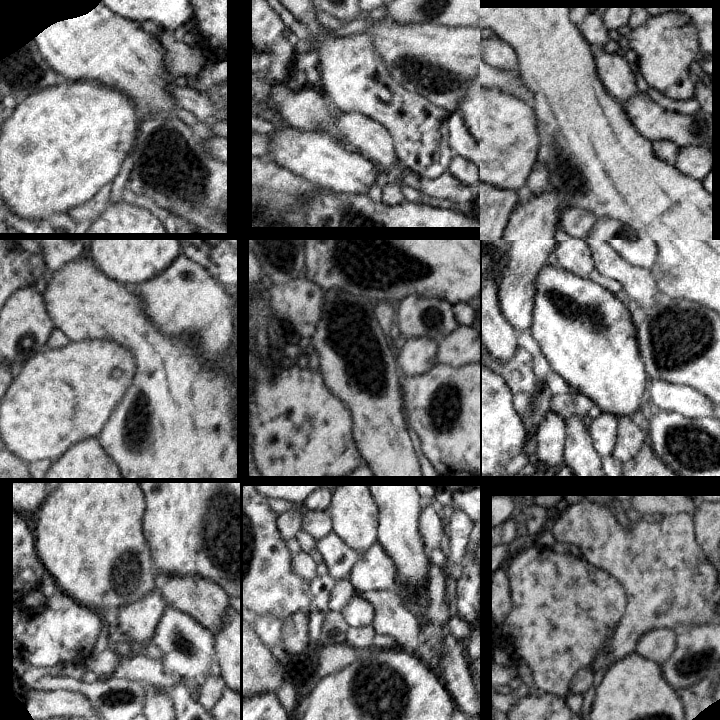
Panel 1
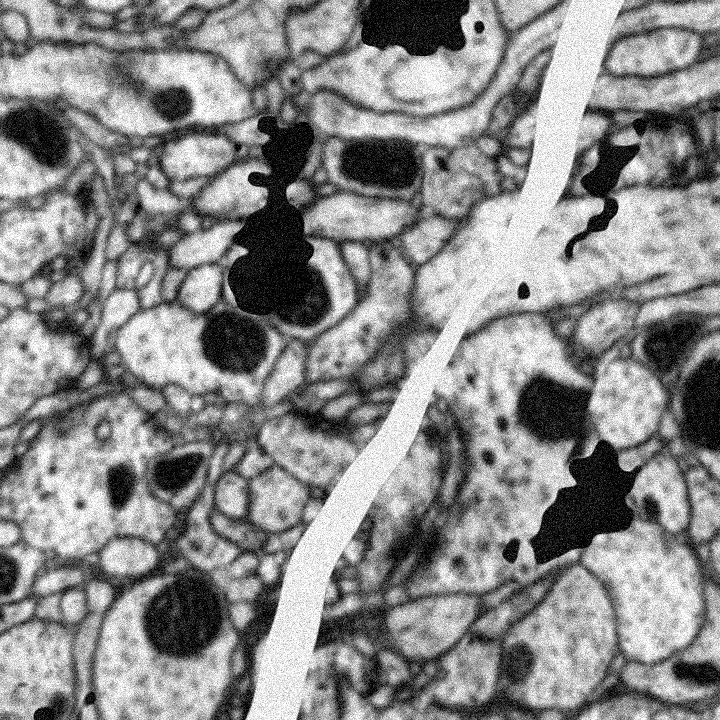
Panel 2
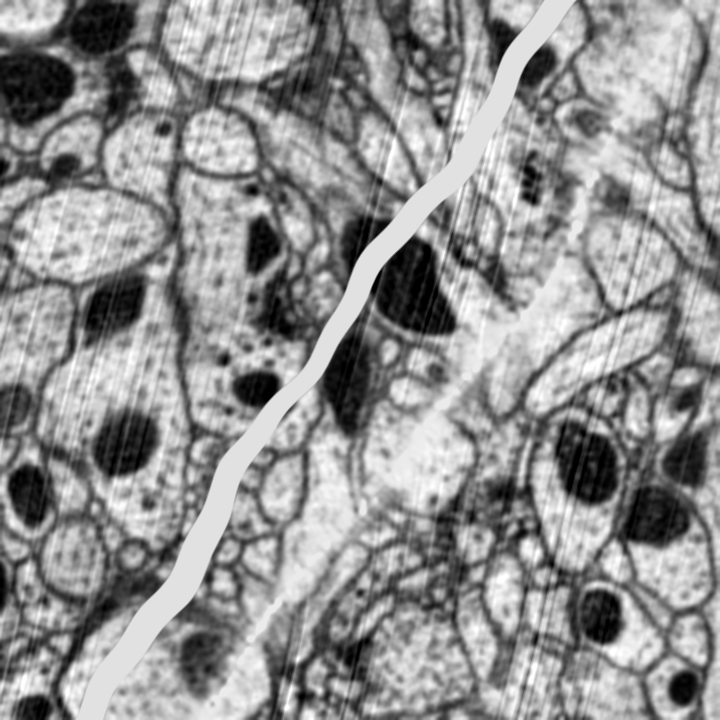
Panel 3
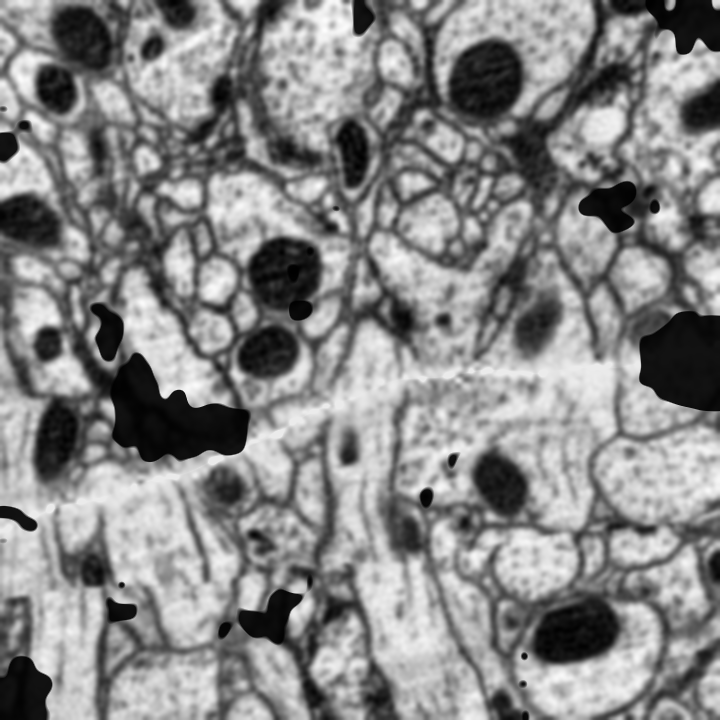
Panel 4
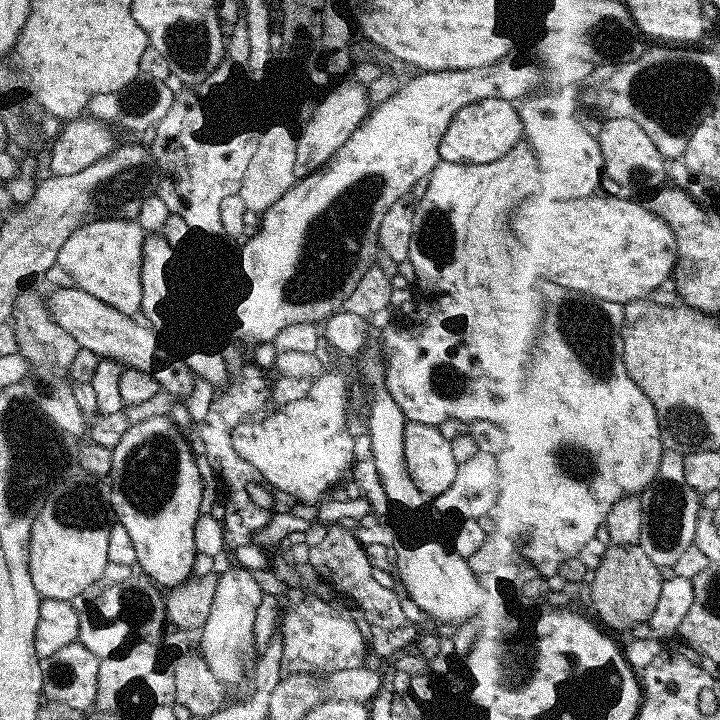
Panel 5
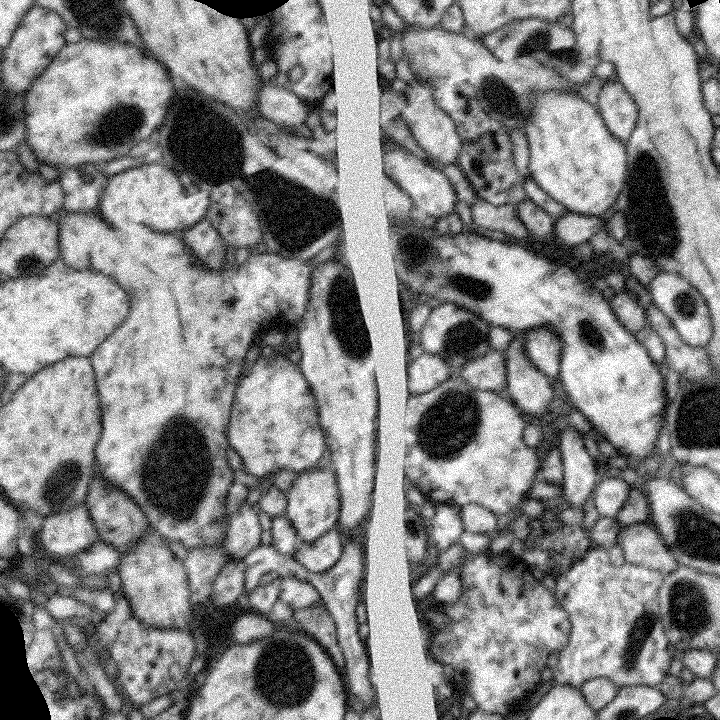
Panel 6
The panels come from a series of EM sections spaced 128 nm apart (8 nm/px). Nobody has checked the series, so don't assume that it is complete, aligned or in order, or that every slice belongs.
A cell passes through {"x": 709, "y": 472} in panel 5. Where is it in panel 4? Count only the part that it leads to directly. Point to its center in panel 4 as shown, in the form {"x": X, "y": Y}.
{"x": 636, "y": 274}

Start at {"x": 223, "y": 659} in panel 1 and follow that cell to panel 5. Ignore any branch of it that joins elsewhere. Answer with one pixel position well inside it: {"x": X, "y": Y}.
{"x": 626, "y": 585}

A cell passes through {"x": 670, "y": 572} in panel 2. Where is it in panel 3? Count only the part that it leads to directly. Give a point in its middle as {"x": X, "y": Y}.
{"x": 78, "y": 233}

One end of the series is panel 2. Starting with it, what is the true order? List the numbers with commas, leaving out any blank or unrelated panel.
2, 4, 6, 1, 3, 5

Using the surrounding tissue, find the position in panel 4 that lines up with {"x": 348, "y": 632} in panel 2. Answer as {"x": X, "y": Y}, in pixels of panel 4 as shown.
{"x": 548, "y": 187}

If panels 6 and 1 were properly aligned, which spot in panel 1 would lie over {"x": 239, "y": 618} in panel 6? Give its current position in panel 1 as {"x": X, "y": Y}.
{"x": 315, "y": 651}

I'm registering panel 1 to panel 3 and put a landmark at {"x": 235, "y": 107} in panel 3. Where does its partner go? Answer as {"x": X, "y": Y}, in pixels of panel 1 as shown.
{"x": 117, "y": 200}

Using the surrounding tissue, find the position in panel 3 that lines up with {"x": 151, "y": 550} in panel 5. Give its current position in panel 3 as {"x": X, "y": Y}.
{"x": 586, "y": 557}

